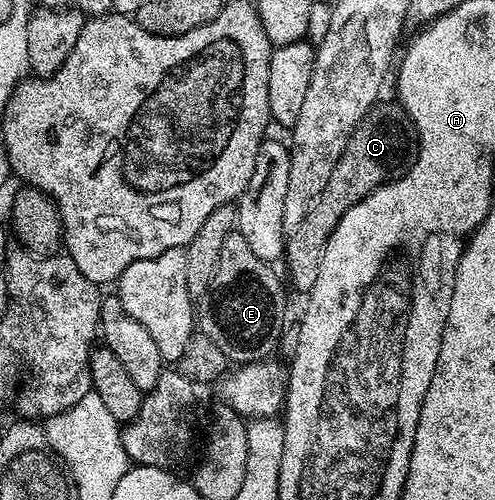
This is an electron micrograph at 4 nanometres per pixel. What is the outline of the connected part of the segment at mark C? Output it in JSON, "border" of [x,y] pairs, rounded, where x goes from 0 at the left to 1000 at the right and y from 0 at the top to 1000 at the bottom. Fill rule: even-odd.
{"border":[[[760,206],[741,224],[721,262],[713,262],[689,318],[681,318],[681,334],[673,334],[673,342],[661,348],[657,382],[640,390],[616,438],[600,446],[600,462],[578,468],[580,546],[588,552],[590,574],[606,590],[626,586],[632,566],[640,566],[640,542],[648,542],[648,510],[657,502],[657,486],[665,470],[673,470],[681,446],[689,446],[689,430],[745,392],[764,370],[780,370],[816,336],[814,312],[822,306],[822,266],[814,260],[818,234],[796,208],[774,208]]]}

